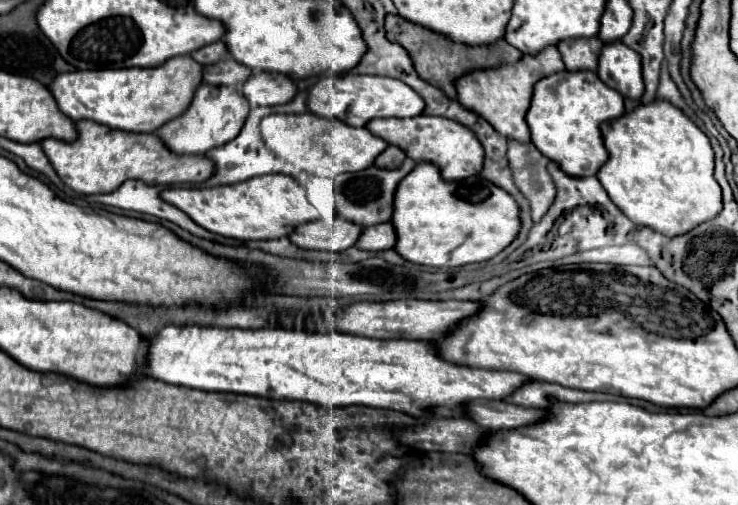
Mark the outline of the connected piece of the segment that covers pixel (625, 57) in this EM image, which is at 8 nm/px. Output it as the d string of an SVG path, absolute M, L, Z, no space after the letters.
M616 43L616 47L604 47L604 55L600 55L600 71L596 71L600 81L608 87L616 89L622 97L630 101L640 101L644 93L640 55L624 43Z

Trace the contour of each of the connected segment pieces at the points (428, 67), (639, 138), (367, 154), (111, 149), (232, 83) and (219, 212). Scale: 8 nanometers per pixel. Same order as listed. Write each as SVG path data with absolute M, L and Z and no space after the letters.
M386 15L384 27L386 27L386 39L392 41L392 43L398 43L400 47L404 47L408 51L420 79L424 79L426 83L444 91L448 95L448 99L456 99L456 85L454 83L462 75L466 75L468 71L494 69L494 67L500 67L500 65L518 63L522 59L520 51L516 51L504 39L500 39L498 43L494 43L490 47L466 47L466 45L452 43L450 39L446 39L446 37L434 33L434 31L428 31L420 25L408 23L406 19L400 19L398 15Z
M666 101L638 105L630 115L602 123L600 131L608 149L608 161L596 177L612 203L632 223L666 237L678 237L722 211L710 141L674 105Z
M268 115L260 121L260 133L266 147L286 163L310 175L336 177L340 173L354 173L370 167L374 159L386 149L386 141L374 137L368 129L356 129L336 119L324 119L320 115Z
M76 121L78 139L72 143L58 139L40 141L46 157L50 159L58 177L76 193L112 193L128 179L140 179L148 185L174 185L174 183L200 183L212 175L212 163L202 155L172 155L154 133L126 133L104 127L96 121Z
M224 59L220 63L208 65L204 67L202 73L202 81L216 85L216 87L238 87L242 88L242 83L252 75L252 71L248 71L248 67L240 67L240 63L236 63L234 59Z
M262 175L244 183L220 187L168 187L160 193L160 197L184 211L206 231L240 241L280 239L286 237L292 227L304 221L320 219L320 213L306 201L304 187L286 175Z

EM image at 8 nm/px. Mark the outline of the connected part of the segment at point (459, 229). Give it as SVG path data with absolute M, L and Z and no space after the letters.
M418 163L396 189L392 225L396 227L396 253L410 263L426 267L460 267L488 261L498 255L520 229L516 201L482 177L444 181L432 163Z

